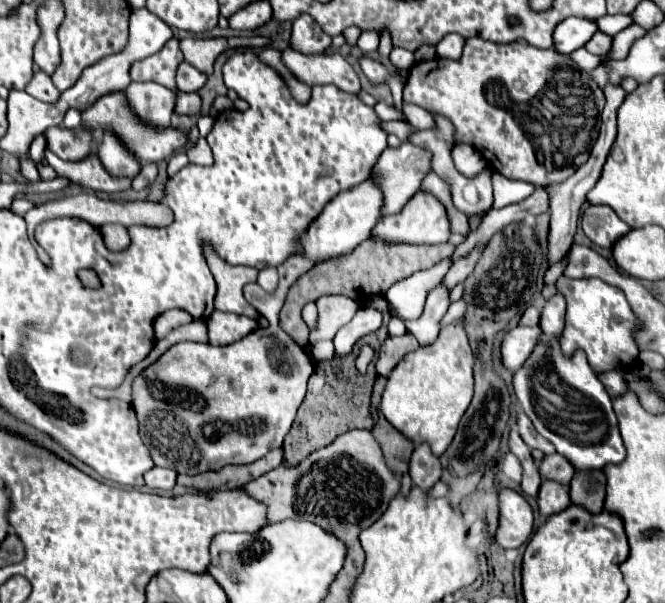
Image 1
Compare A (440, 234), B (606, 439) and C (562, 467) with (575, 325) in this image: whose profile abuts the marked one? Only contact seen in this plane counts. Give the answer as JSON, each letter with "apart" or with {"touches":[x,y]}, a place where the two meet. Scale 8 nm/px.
{"A":"apart","B":{"touches":[561,333]},"C":"apart"}

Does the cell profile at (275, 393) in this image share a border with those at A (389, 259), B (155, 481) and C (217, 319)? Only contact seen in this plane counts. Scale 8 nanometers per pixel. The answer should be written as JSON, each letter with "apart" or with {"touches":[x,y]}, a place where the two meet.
{"A":{"touches":[292,337]},"B":{"touches":[167,467]},"C":{"touches":[232,342]}}

